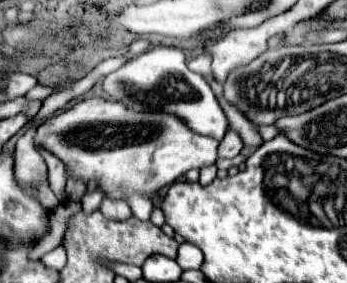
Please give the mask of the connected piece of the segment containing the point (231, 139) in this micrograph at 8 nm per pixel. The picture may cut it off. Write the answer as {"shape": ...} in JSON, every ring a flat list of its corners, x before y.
{"shape":[[230,129,230,131,224,135,224,139,220,141,218,157,228,157,228,159,232,159,232,157,236,157,236,155,240,153,242,147,244,147,244,143,242,143,240,135,238,135,236,131]]}

